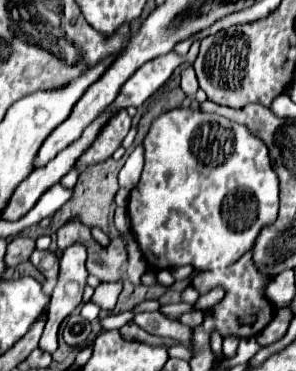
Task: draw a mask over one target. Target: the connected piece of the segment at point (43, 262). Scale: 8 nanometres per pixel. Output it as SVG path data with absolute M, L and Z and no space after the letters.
M35 251L33 257L31 257L31 263L43 273L51 271L51 267L55 267L55 275L59 273L59 257L55 257L55 263L53 263L53 253L51 251Z

